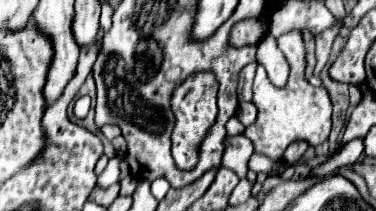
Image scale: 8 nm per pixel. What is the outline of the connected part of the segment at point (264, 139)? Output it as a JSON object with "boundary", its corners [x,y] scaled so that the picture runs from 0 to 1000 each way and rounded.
{"boundary":[[[798,147],[755,156],[737,190],[745,242],[755,242],[755,270],[771,308],[771,365],[755,412],[723,403],[697,308],[681,327],[676,374],[676,460],[670,488],[686,507],[686,555],[670,592],[654,602],[649,640],[676,678],[676,716],[697,725],[718,754],[745,754],[761,697],[782,668],[814,668],[830,697],[867,668],[883,602],[883,488],[867,412],[830,412],[811,374],[814,280],[809,175]]]}

